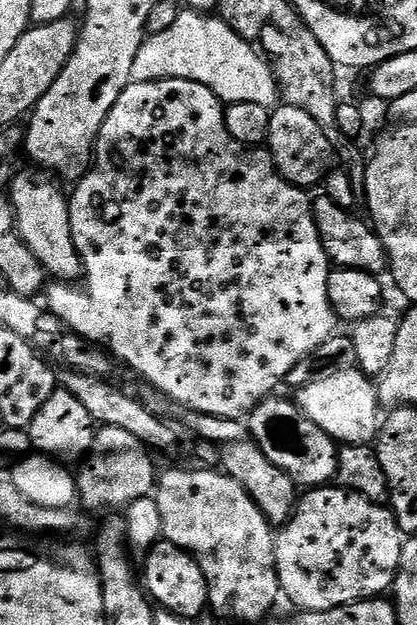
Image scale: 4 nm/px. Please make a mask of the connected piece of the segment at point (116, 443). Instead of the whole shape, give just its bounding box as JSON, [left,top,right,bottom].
[76,426,159,511]

